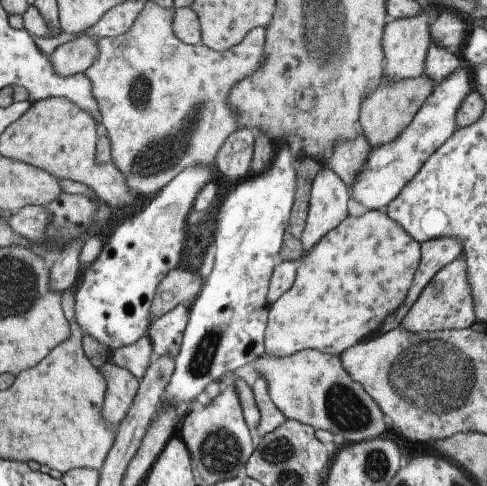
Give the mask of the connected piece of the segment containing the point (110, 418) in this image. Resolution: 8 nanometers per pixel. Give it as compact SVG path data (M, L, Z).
M104 362L99 371L106 381L100 414L106 423L118 427L132 406L139 380L129 370L112 362Z

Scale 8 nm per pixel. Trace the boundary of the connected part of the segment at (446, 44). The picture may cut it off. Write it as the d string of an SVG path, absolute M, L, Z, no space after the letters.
M446 11L429 26L431 42L462 58L462 42L466 34L465 20L459 13Z

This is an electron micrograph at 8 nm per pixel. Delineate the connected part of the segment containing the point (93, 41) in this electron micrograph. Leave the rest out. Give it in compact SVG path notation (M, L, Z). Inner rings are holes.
M80 33L73 39L65 38L64 42L50 55L54 70L63 77L84 73L99 57L99 37Z

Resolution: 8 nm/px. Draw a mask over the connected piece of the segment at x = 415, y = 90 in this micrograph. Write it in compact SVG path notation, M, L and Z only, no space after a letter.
M426 74L398 83L390 83L383 76L383 80L376 87L376 90L363 100L359 116L358 128L363 132L370 146L377 149L386 143L395 141L422 108L424 101L431 95L434 86L435 82Z

